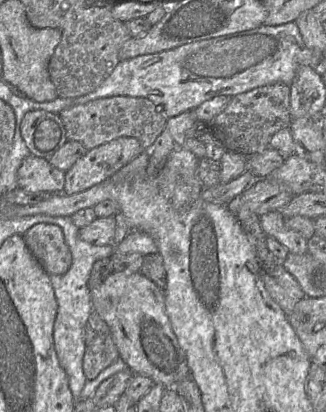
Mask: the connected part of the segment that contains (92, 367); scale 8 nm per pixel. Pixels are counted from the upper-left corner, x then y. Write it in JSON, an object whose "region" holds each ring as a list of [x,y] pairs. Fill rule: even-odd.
{"region":[[[111,332],[97,334],[95,339],[88,345],[86,345],[85,353],[83,357],[83,372],[88,380],[96,378],[101,371],[113,364],[119,359],[119,351],[113,340]]]}

